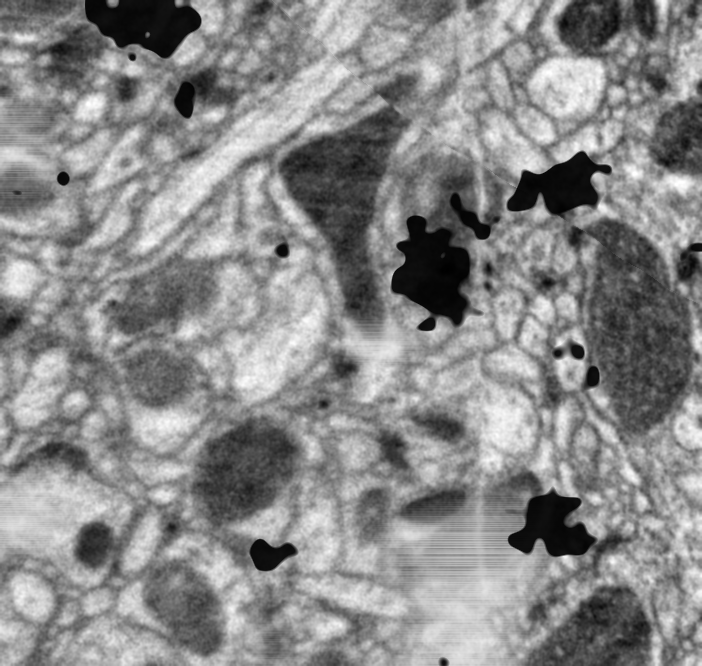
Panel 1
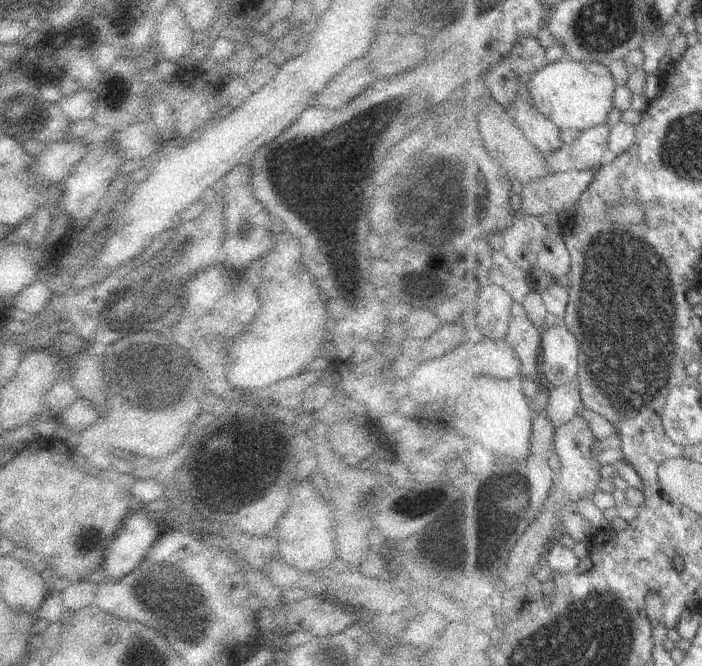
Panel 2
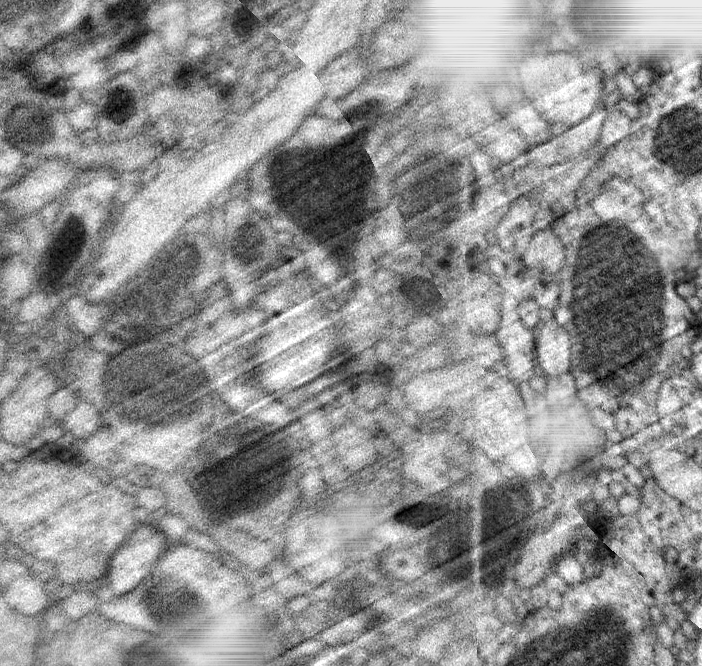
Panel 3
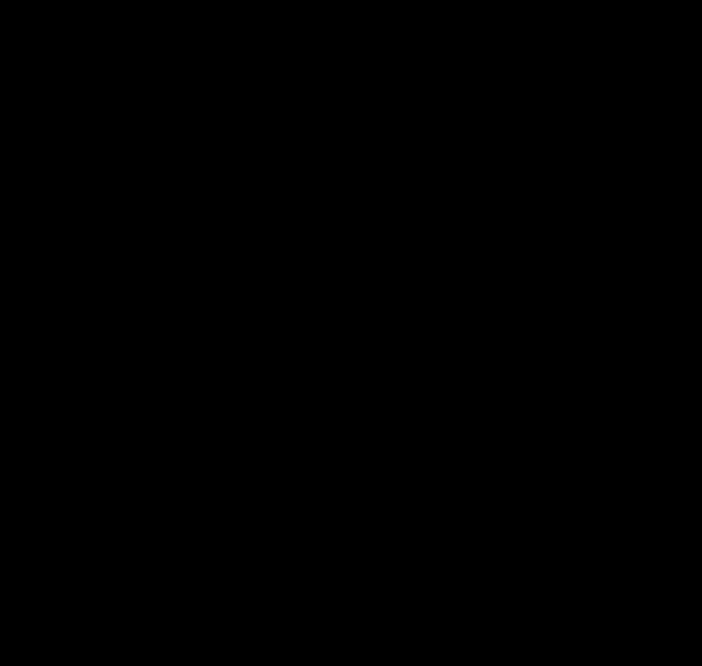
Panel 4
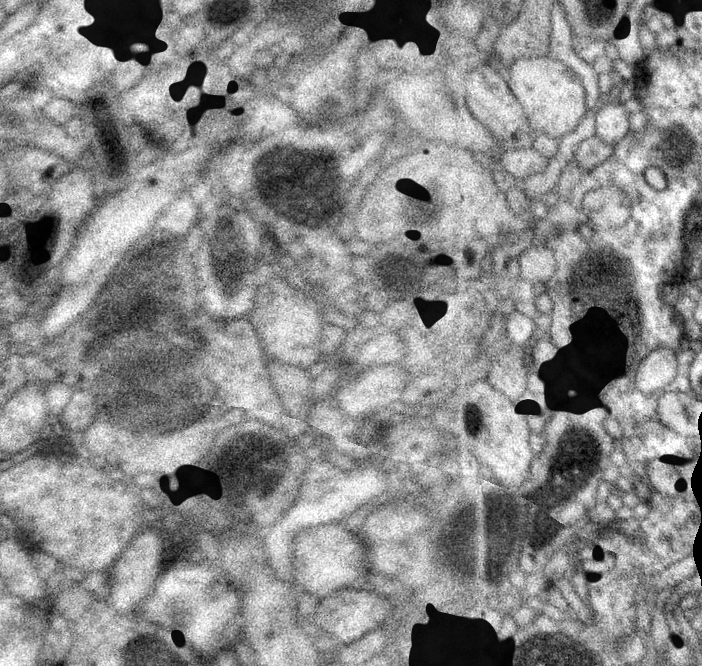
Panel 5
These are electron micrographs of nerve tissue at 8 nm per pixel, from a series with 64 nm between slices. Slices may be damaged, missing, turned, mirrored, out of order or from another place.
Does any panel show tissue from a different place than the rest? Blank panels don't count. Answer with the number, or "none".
none

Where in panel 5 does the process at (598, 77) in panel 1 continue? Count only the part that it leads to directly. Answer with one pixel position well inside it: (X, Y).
(556, 101)

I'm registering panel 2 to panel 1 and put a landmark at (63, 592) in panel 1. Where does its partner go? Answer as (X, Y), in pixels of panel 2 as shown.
(54, 585)

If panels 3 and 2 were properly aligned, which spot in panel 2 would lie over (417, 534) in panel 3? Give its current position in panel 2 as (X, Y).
(411, 526)

